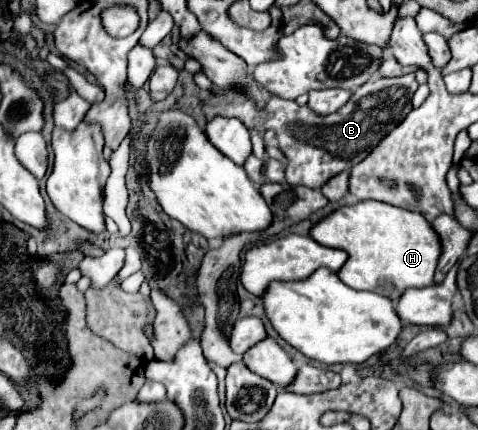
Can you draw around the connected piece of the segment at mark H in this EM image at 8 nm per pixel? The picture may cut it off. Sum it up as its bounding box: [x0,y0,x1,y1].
[311,201,441,301]

